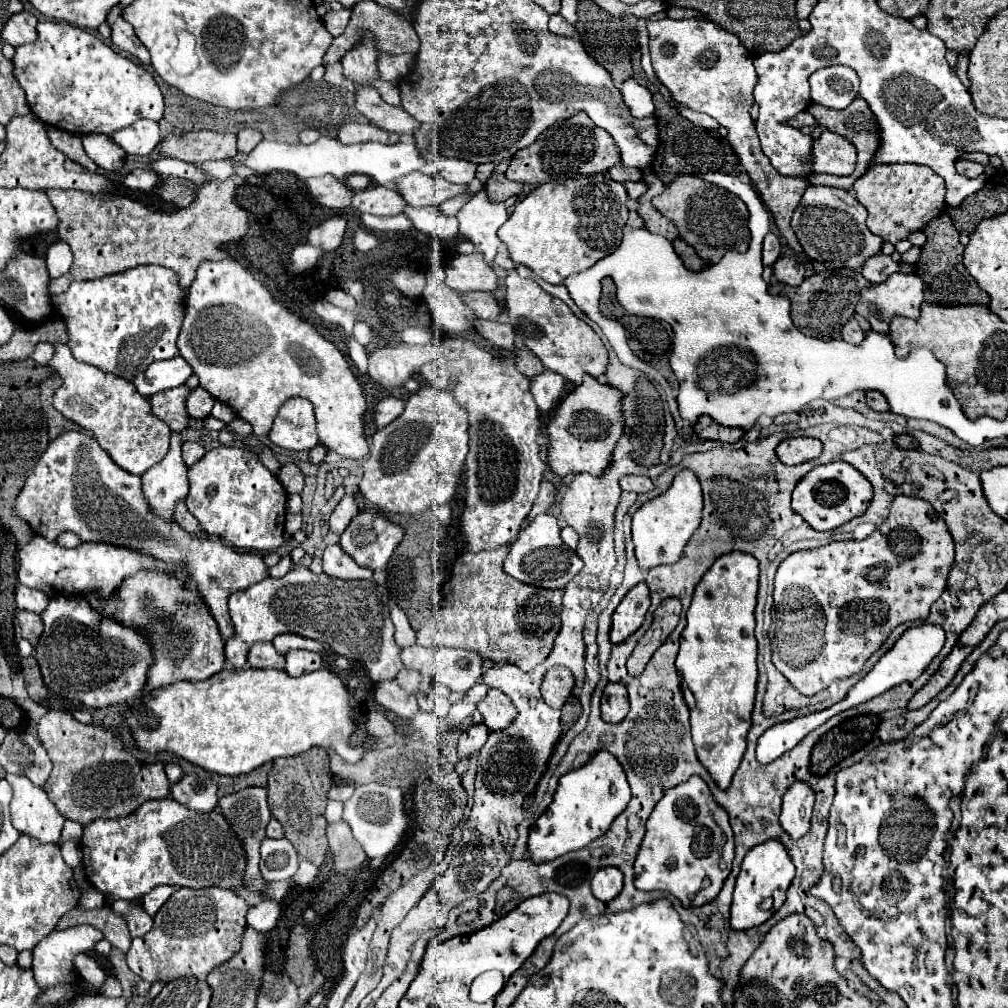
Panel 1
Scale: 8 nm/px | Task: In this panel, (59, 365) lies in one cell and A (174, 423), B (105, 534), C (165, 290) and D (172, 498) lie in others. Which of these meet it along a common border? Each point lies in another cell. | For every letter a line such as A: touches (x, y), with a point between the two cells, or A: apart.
A: touches (158, 416)
B: touches (111, 457)
C: touches (94, 366)
D: touches (163, 457)

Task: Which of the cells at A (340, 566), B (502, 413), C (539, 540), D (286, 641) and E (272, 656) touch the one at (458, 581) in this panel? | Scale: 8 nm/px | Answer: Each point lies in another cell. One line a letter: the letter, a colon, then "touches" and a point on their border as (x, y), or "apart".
A: apart
B: touches (490, 549)
C: touches (520, 579)
D: apart
E: apart

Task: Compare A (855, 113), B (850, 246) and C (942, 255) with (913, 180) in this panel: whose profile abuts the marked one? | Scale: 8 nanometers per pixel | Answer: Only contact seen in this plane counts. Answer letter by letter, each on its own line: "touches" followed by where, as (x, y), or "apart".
A: touches (863, 173)
B: touches (867, 216)
C: touches (933, 219)

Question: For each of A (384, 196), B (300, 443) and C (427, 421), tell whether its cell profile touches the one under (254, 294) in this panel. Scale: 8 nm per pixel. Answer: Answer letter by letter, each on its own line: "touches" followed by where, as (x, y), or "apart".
A: apart
B: touches (313, 413)
C: touches (369, 450)

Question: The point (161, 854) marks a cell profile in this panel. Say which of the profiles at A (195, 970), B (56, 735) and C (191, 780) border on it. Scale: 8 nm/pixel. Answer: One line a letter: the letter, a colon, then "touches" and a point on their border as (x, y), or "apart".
A: touches (204, 887)
B: touches (129, 813)
C: touches (189, 807)

